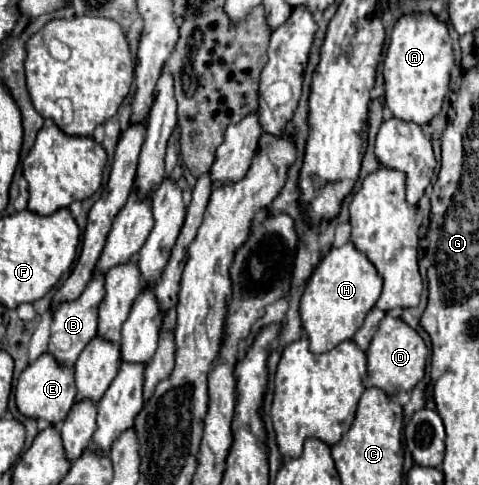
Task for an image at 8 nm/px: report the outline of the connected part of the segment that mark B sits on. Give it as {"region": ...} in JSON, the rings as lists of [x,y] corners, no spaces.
{"region":[[[93,277],[79,299],[75,299],[71,303],[57,305],[57,309],[53,313],[53,323],[51,323],[49,353],[57,359],[59,365],[73,367],[73,363],[79,357],[79,353],[97,335],[97,307],[103,301],[103,295],[105,295],[105,281],[103,281],[103,277]]]}

